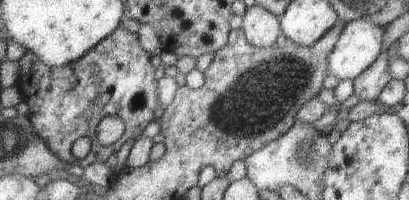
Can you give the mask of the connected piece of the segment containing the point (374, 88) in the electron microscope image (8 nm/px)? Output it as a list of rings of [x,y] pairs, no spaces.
[[[384,52],[378,61],[362,74],[356,82],[356,95],[360,101],[378,101],[384,88],[392,82],[390,52]]]

